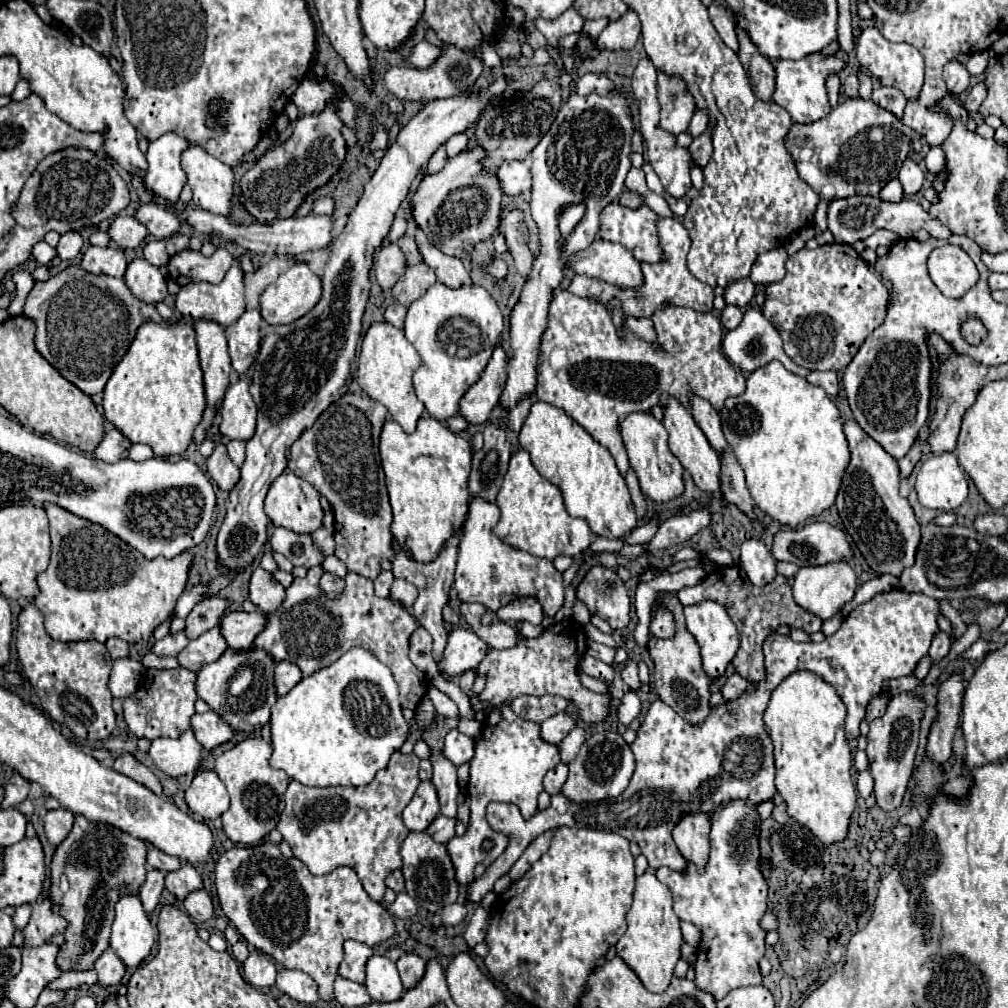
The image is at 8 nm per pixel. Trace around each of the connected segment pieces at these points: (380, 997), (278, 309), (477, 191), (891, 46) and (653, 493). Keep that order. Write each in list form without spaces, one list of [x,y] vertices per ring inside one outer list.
[[[373,955],[367,961],[367,977],[365,987],[373,1001],[397,1001],[403,993],[401,977],[397,973],[397,967],[393,961],[389,961],[383,955]]]
[[[295,263],[291,265],[283,275],[277,277],[275,283],[271,283],[263,295],[261,295],[261,315],[271,325],[285,325],[293,323],[299,317],[303,317],[307,311],[311,311],[317,301],[321,299],[321,279],[315,275],[307,263]]]
[[[475,147],[467,153],[459,153],[457,157],[447,159],[439,173],[425,175],[413,195],[413,221],[447,255],[469,255],[479,241],[491,237],[499,229],[503,193],[497,175],[483,175],[483,157],[483,149]]]
[[[867,27],[857,39],[857,59],[863,69],[873,73],[883,85],[891,85],[903,91],[907,99],[915,99],[923,85],[923,59],[921,53],[907,43],[887,41],[877,27]]]
[[[631,413],[621,423],[621,435],[629,453],[629,463],[641,481],[641,491],[645,497],[663,503],[683,493],[683,467],[679,459],[669,451],[667,431],[661,421],[657,421],[651,413]]]

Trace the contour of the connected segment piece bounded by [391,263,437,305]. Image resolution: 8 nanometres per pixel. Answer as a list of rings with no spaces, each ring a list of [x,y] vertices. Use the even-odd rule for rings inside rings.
[[[425,263],[421,265],[411,265],[407,267],[405,277],[391,289],[395,301],[399,301],[401,305],[411,305],[413,301],[417,301],[433,283],[437,281],[435,273],[431,267],[427,267]]]

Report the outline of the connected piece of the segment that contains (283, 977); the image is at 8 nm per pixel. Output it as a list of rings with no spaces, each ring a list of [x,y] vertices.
[[[283,969],[277,973],[277,989],[285,995],[289,995],[291,999],[299,1001],[299,1003],[317,1003],[319,1001],[319,993],[317,993],[317,985],[315,981],[305,975],[305,971],[293,971],[293,969]]]

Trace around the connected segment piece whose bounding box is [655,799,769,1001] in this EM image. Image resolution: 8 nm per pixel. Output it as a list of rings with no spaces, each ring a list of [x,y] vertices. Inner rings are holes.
[[[731,799],[729,803],[721,803],[717,811],[709,817],[711,821],[711,853],[705,865],[705,871],[699,873],[697,865],[687,861],[685,871],[673,871],[669,867],[657,869],[657,879],[669,887],[673,895],[673,909],[681,921],[689,921],[701,929],[701,945],[695,959],[695,985],[703,991],[709,991],[717,1001],[723,999],[729,991],[737,987],[761,985],[759,959],[765,955],[765,931],[759,921],[767,911],[767,893],[769,885],[761,871],[761,849],[759,849],[759,819],[757,809],[749,803],[741,803],[741,799]]]

